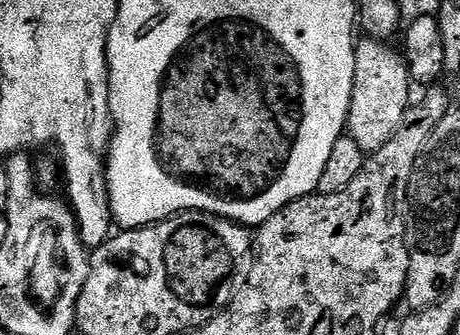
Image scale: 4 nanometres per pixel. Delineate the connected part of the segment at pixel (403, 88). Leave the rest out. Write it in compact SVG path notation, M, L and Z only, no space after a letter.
M366 36L355 46L355 80L347 134L355 140L355 144L359 144L359 148L365 150L366 155L383 148L383 144L387 144L387 140L391 140L391 136L395 136L395 132L406 125L405 114L411 105L409 65L405 63L402 51L392 50L391 47L388 41L377 41Z

